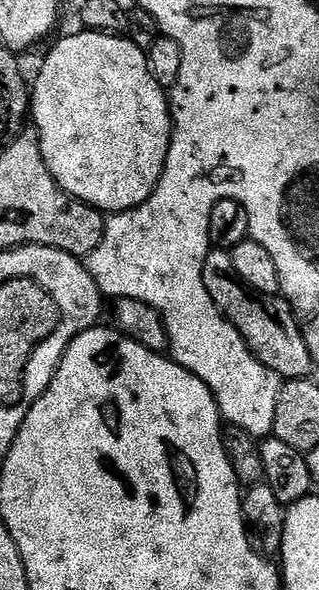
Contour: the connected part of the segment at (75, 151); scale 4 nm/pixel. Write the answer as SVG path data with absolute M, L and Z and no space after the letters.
M78 30L75 36L64 37L47 54L46 61L43 62L42 69L38 72L38 81L35 84L33 81L32 84L32 124L38 133L40 150L44 154L44 162L48 166L52 178L56 178L56 182L75 200L83 200L84 203L91 204L103 214L132 210L143 204L152 194L152 190L156 190L156 186L160 182L160 174L166 165L168 146L174 129L174 123L170 117L167 89L162 88L160 82L156 82L156 78L152 78L152 70L148 70L146 49L136 46L125 35L89 30Z

